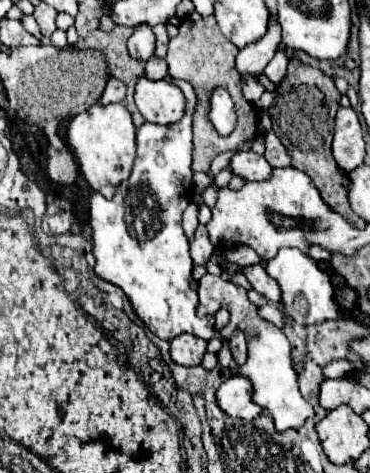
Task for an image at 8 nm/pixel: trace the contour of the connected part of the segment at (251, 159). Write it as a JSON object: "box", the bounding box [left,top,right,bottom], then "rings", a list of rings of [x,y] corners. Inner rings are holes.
{"box":[229,149,273,181],"rings":[[[251,149],[237,153],[229,163],[229,167],[233,169],[235,175],[243,177],[245,181],[265,181],[273,173],[273,167],[269,165],[269,161]]]}

